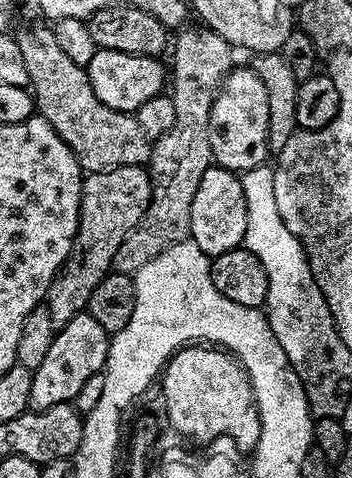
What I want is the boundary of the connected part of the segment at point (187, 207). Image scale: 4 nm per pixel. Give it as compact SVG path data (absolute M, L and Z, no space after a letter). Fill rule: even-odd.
M201 23L192 25L179 28L176 33L178 38L172 41L174 69L172 65L168 85L172 103L176 103L176 119L172 123L172 131L168 131L168 135L160 135L160 139L150 146L148 172L152 195L138 225L116 251L112 266L116 273L133 275L144 263L156 259L156 255L190 236L192 199L196 196L196 187L200 187L204 171L212 164L208 119L214 95L226 74L236 65L235 50L220 35L216 35L216 31Z

